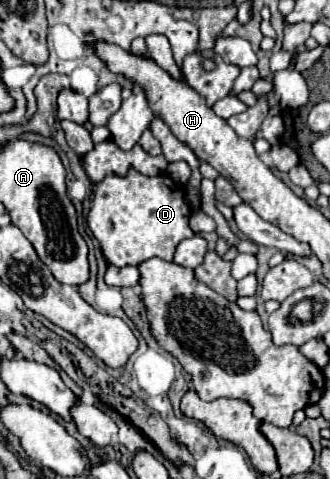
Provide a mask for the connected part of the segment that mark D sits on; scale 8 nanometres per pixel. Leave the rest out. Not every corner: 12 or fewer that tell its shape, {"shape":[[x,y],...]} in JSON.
{"shape":[[129,167],[87,223],[111,265],[173,261],[195,235],[181,183]]}

